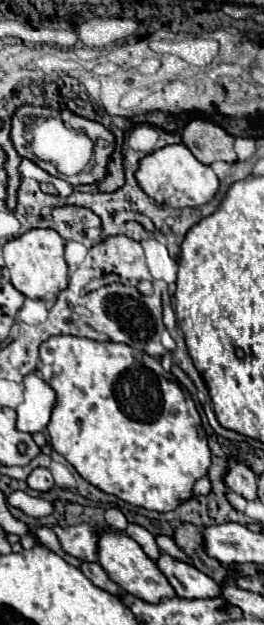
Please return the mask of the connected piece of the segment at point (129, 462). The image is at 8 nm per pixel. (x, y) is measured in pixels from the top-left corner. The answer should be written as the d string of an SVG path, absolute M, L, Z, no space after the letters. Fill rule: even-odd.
M54 335L54 337L50 337L48 341L44 341L40 345L40 369L38 369L38 373L56 391L56 403L52 407L52 417L50 417L50 421L46 425L50 437L52 437L52 449L58 451L60 455L64 455L88 483L96 485L104 493L120 497L126 503L132 503L136 507L146 507L146 509L152 509L152 511L160 511L160 513L172 511L180 503L184 503L186 499L192 497L194 481L200 479L200 477L206 477L208 467L210 467L208 439L206 439L206 431L202 429L202 419L200 419L200 413L196 409L194 399L190 397L190 393L186 393L182 389L180 383L172 381L166 375L166 371L162 369L158 357L152 357L148 353L140 353L138 349L132 349L130 345L120 345L120 343L114 343L114 341L100 343L100 341L92 341L88 337Z

